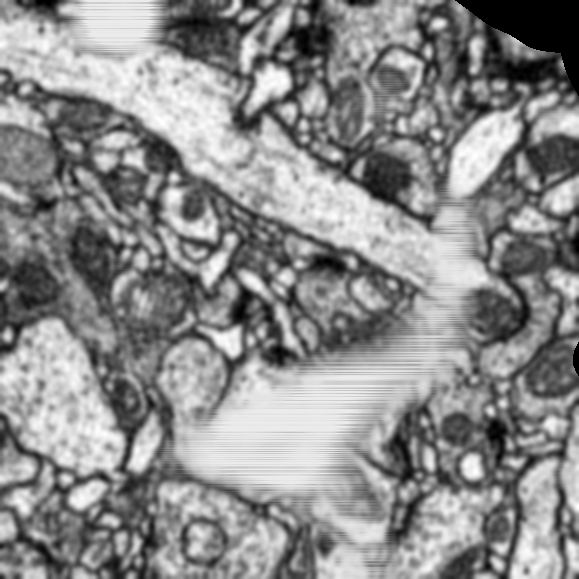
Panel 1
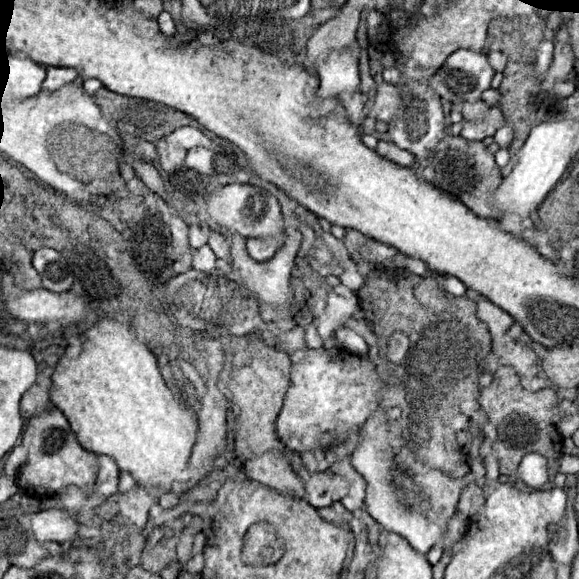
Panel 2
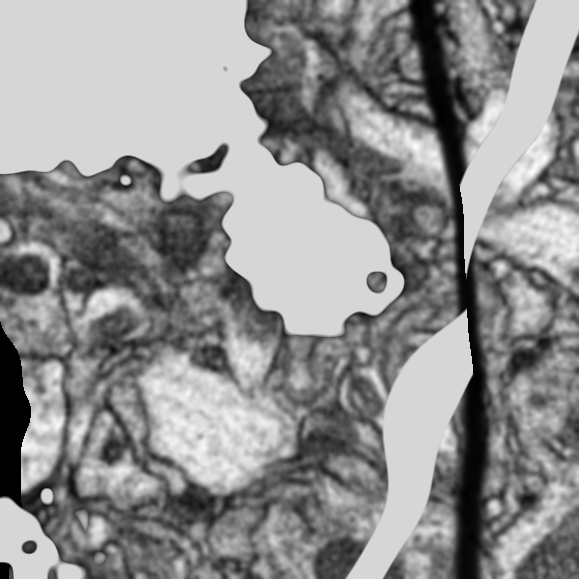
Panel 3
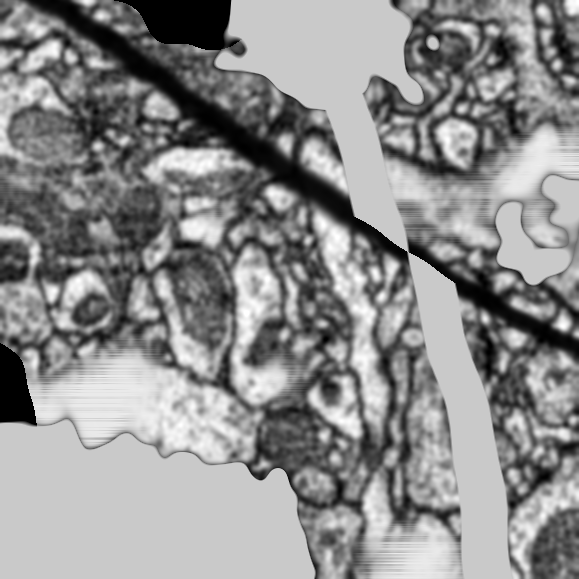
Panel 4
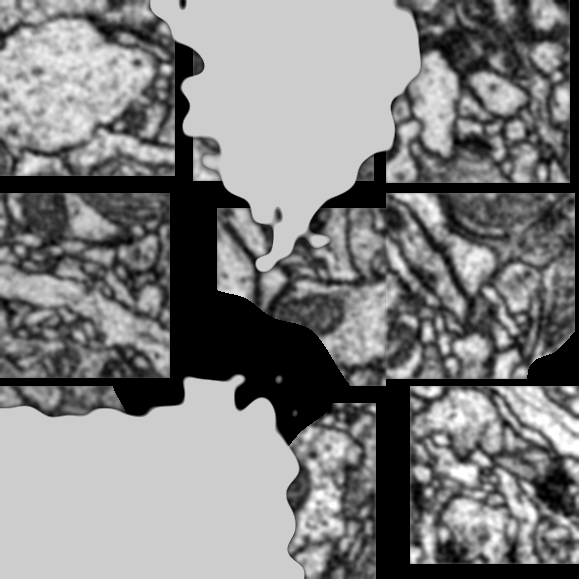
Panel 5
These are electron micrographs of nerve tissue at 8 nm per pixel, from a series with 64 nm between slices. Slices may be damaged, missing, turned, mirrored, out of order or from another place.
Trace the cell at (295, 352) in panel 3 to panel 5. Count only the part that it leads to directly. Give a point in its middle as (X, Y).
(39, 199)

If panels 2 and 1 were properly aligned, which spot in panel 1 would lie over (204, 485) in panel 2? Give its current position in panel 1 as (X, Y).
(142, 486)

